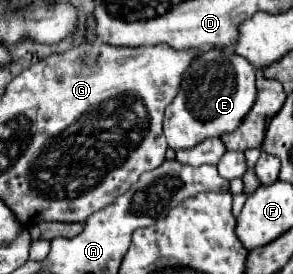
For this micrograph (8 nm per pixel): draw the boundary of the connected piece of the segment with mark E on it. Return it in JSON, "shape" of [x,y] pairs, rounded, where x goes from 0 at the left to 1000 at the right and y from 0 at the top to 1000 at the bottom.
{"shape":[[[754,175],[679,190],[625,270],[625,307],[611,314],[597,365],[563,394],[556,474],[570,526],[590,547],[611,547],[666,533],[700,504],[795,482],[870,380],[870,270],[857,226],[829,219],[829,204],[802,204],[802,190],[761,190]]]}

